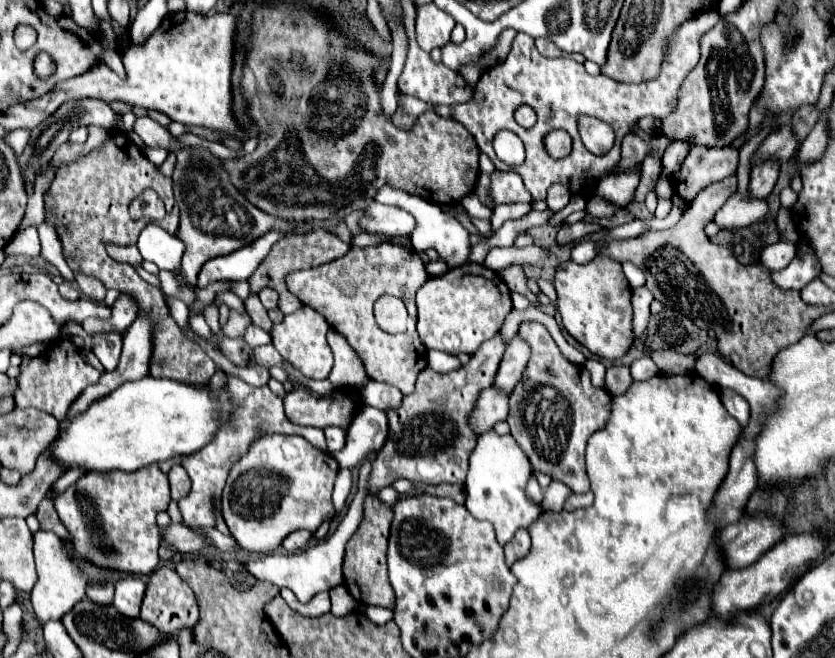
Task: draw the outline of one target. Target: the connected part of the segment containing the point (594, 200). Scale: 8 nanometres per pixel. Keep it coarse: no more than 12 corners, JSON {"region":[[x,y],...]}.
{"region":[[591,196],[587,210],[591,216],[613,216],[619,206]]}

